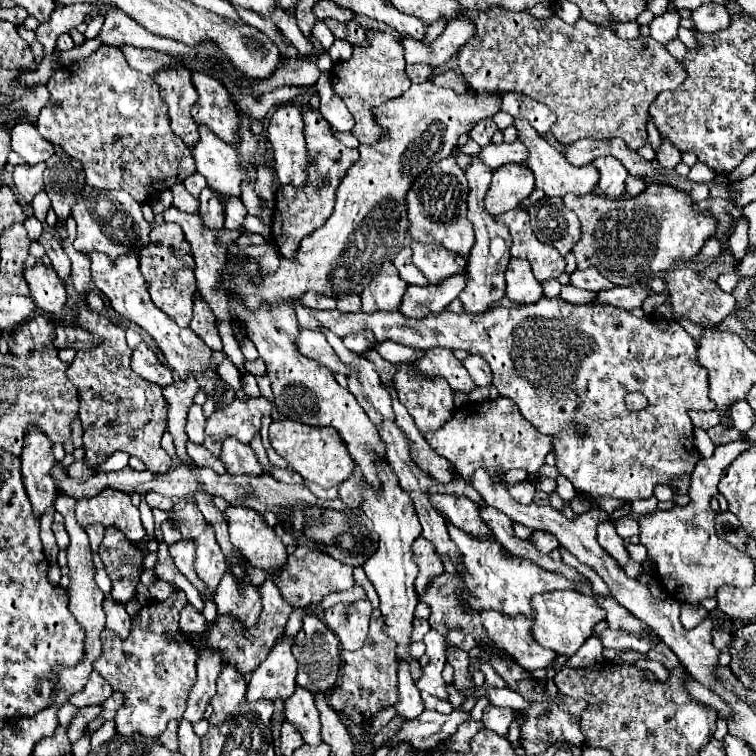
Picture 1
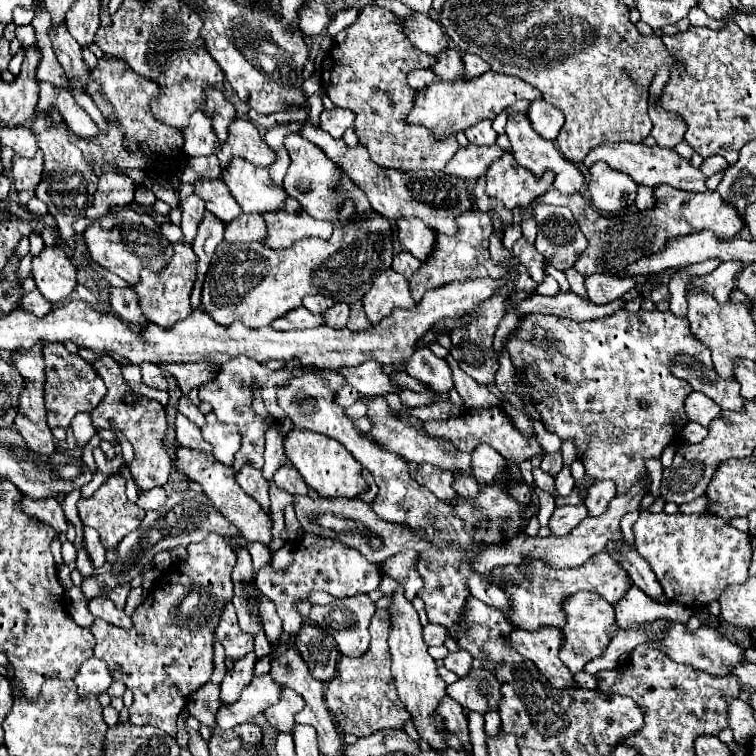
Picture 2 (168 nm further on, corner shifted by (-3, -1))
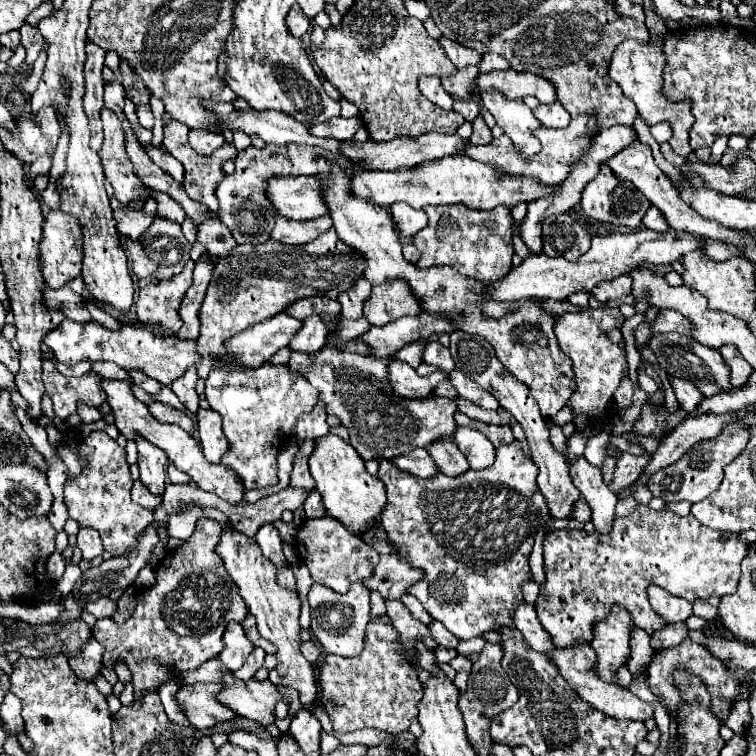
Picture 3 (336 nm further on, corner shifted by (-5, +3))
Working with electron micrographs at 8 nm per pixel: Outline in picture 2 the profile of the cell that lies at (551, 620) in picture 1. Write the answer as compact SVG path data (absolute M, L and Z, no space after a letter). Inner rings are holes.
M579 591L573 597L569 597L565 601L565 613L567 613L567 623L565 627L561 627L563 635L565 635L565 643L561 647L561 661L569 667L571 673L579 673L585 669L585 665L595 659L601 657L611 641L609 637L609 627L615 623L615 613L613 613L613 605L607 603L601 595L597 593L589 593L589 591Z

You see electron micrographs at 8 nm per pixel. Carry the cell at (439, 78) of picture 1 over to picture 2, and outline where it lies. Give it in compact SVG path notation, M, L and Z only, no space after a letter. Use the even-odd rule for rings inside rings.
M463 55L463 63L465 63L465 71L463 71L463 77L461 79L473 79L473 77L479 77L483 75L485 71L489 71L491 67L477 55Z

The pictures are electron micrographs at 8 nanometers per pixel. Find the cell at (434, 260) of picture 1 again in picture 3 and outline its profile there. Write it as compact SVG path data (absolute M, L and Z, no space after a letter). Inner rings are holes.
M393 203L391 205L393 221L403 237L415 237L421 229L427 227L427 215L423 209L413 209L407 203Z

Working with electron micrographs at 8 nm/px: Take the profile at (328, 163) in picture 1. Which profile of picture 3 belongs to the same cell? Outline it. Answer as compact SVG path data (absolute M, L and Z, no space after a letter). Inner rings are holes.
M275 215L275 227L271 231L271 239L285 245L303 245L303 243L309 243L311 239L317 239L331 227L333 223L329 215L307 219L307 221L293 221L293 219L283 219L281 215Z

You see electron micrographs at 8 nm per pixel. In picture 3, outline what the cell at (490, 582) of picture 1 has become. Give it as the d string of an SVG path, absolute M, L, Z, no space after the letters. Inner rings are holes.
M639 505L629 517L615 519L615 531L611 531L611 539L603 539L603 535L587 533L581 529L559 529L549 531L543 541L543 557L545 557L545 583L539 589L539 597L535 601L535 609L543 629L551 635L557 647L571 647L571 643L589 643L593 635L593 625L607 615L613 603L629 609L635 625L653 633L661 629L665 623L655 615L649 605L645 589L655 583L667 589L673 595L683 599L709 599L711 595L721 597L737 591L739 583L739 563L747 555L747 545L739 541L739 533L731 531L715 531L703 527L697 519L675 515L669 509L655 511L651 507Z

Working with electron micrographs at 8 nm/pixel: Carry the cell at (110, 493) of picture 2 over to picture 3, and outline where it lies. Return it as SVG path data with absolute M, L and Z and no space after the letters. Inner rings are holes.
M95 431L87 439L79 439L79 451L83 473L77 479L65 483L65 505L69 517L73 517L81 527L93 527L103 539L107 553L123 555L137 543L137 535L151 523L151 509L143 509L131 501L131 475L125 461L125 449L117 445L105 431Z

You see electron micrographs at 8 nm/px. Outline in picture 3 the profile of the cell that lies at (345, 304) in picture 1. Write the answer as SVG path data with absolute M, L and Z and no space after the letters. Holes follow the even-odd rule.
M311 315L301 331L295 335L295 339L291 339L289 347L293 351L303 351L303 353L317 353L325 343L327 343L327 331L329 325L325 323L323 315Z

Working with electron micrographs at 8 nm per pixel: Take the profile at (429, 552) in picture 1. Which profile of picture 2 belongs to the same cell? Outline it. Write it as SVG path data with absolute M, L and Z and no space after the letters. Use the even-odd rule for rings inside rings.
M405 549L405 551L389 557L387 561L383 561L385 575L393 577L395 581L399 581L405 587L405 597L409 601L413 601L417 591L423 587L423 579L421 579L421 575L417 575L415 561L417 561L417 551L413 551L413 549Z

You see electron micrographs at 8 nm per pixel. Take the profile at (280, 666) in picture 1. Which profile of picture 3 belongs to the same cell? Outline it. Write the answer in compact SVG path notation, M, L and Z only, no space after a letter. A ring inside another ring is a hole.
M195 683L193 687L183 685L177 693L177 703L193 727L209 729L215 723L235 721L239 717L231 707L219 703L217 695L221 691L221 683Z

